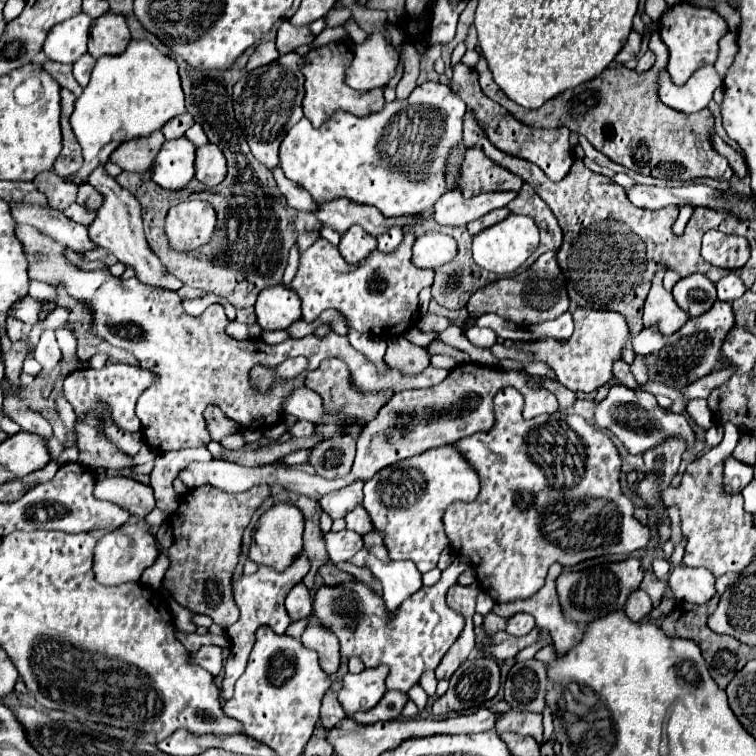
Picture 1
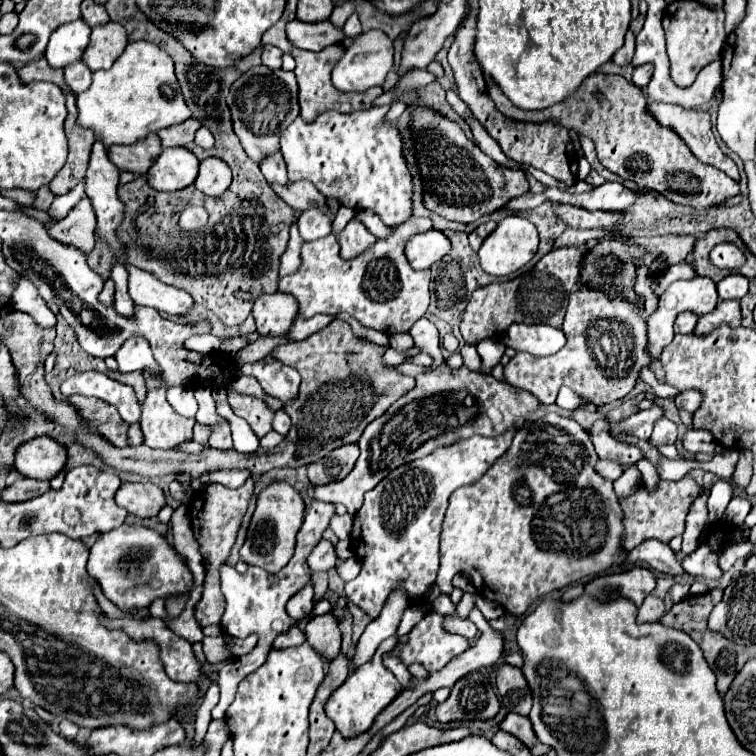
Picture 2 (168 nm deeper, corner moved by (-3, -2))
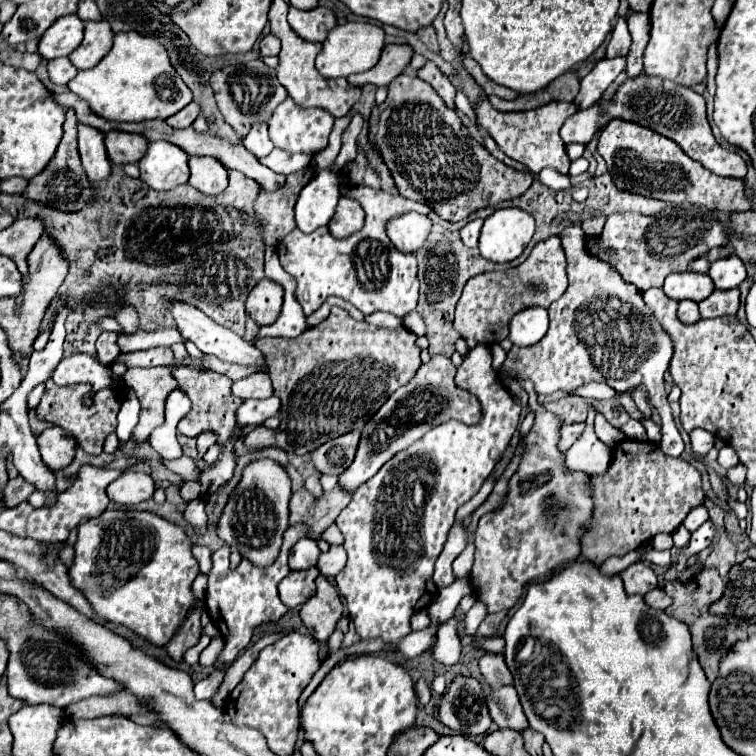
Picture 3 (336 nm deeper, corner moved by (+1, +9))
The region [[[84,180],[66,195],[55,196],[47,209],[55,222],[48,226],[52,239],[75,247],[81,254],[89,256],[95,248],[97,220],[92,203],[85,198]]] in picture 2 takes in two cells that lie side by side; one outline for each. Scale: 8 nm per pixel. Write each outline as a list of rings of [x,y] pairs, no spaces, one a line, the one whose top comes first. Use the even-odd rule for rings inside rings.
[[[81,180],[81,183],[76,185],[74,189],[71,189],[68,194],[55,196],[54,202],[47,209],[48,215],[50,215],[54,222],[64,219],[69,211],[78,204],[78,201],[85,198],[84,186],[85,182]]]
[[[82,198],[61,221],[48,226],[52,239],[75,247],[81,254],[89,256],[95,248],[97,220],[92,203]]]

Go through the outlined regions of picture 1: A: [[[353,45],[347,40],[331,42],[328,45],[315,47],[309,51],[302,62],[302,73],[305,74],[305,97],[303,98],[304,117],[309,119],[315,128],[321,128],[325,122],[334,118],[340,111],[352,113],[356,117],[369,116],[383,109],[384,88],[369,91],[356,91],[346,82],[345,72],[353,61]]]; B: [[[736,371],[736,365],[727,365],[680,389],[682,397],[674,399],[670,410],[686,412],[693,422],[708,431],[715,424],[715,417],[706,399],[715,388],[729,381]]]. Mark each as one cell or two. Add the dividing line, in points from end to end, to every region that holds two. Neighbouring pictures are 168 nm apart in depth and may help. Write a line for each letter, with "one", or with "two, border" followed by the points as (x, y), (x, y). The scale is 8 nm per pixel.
A: one
B: two, border (705, 399), (698, 396), (690, 398), (684, 407), (686, 411)

